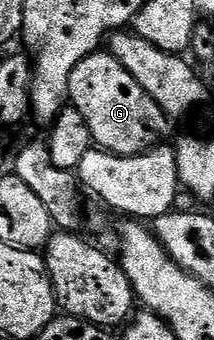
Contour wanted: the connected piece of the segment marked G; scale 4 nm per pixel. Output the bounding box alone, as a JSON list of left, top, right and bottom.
[68,50,172,156]

